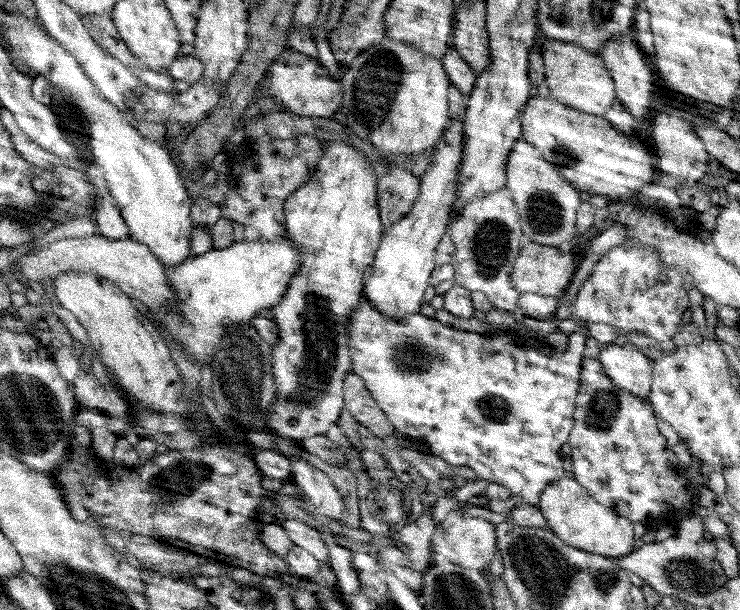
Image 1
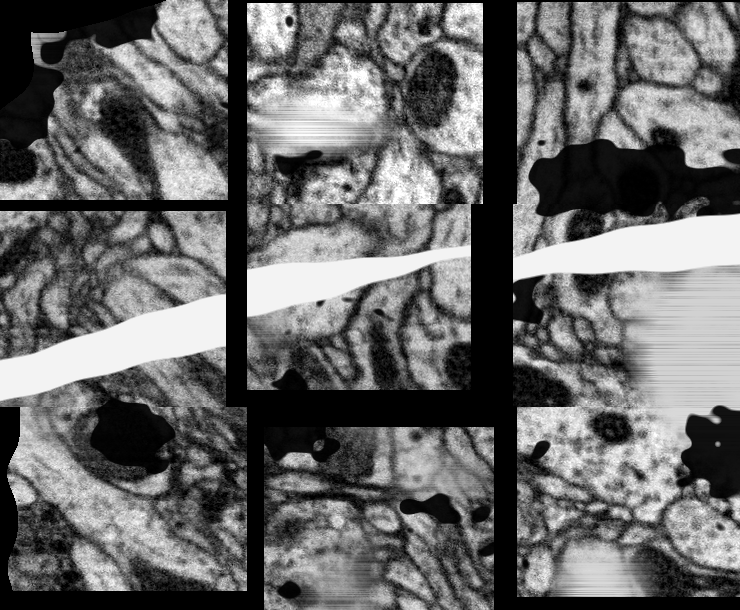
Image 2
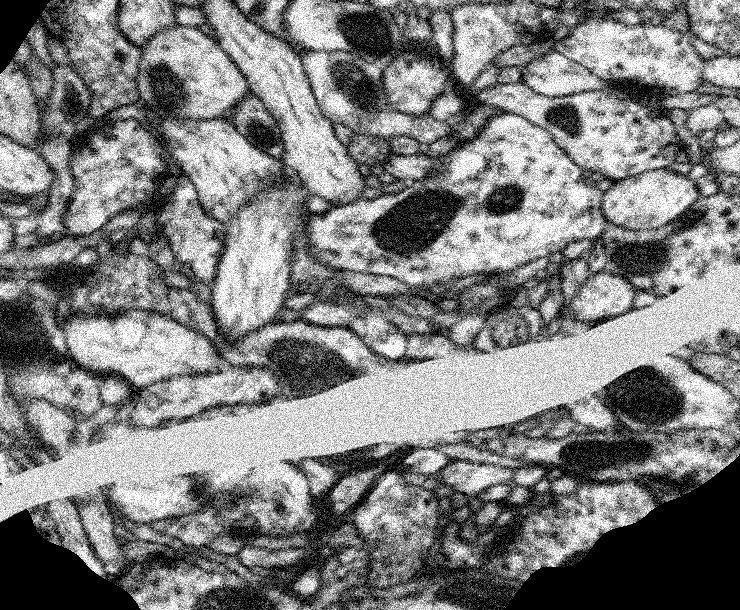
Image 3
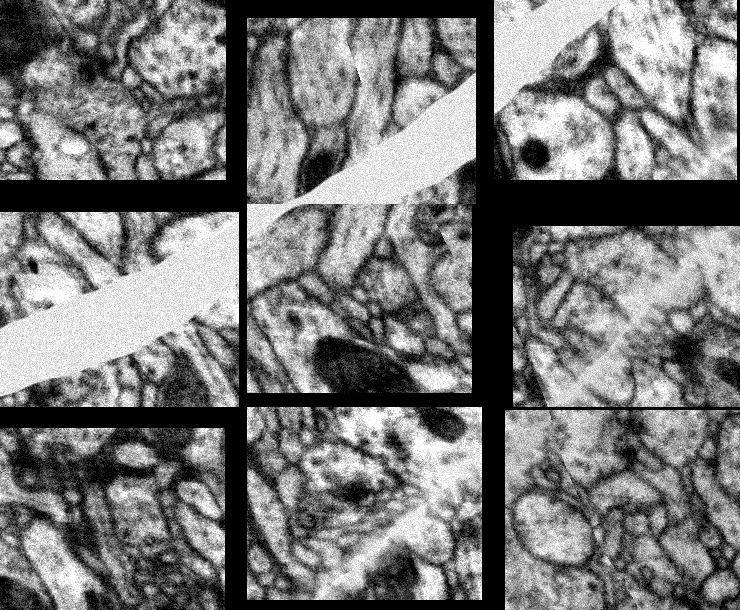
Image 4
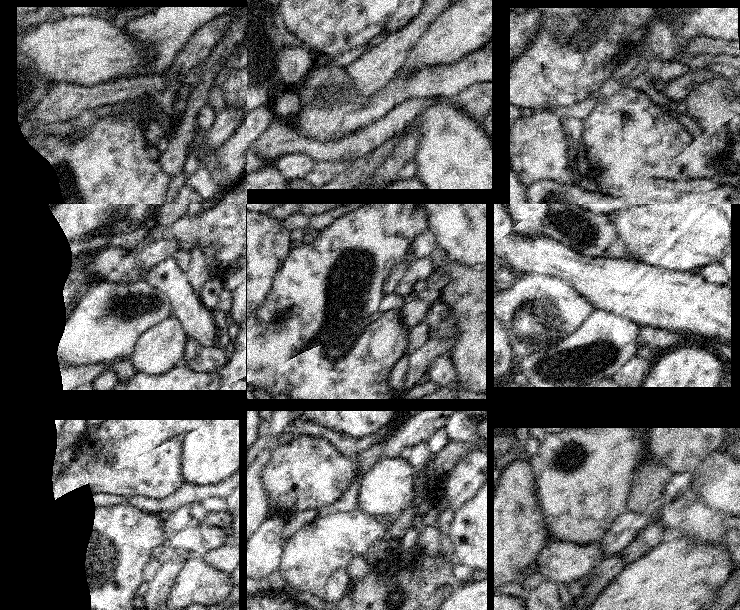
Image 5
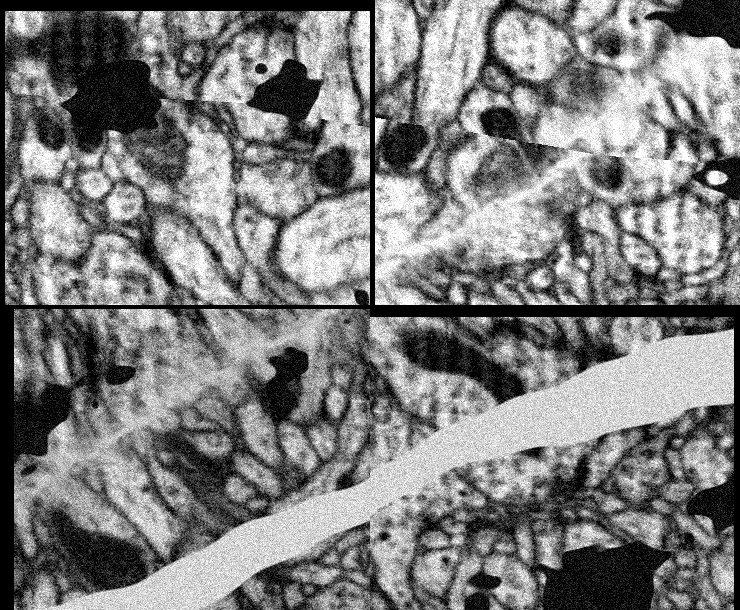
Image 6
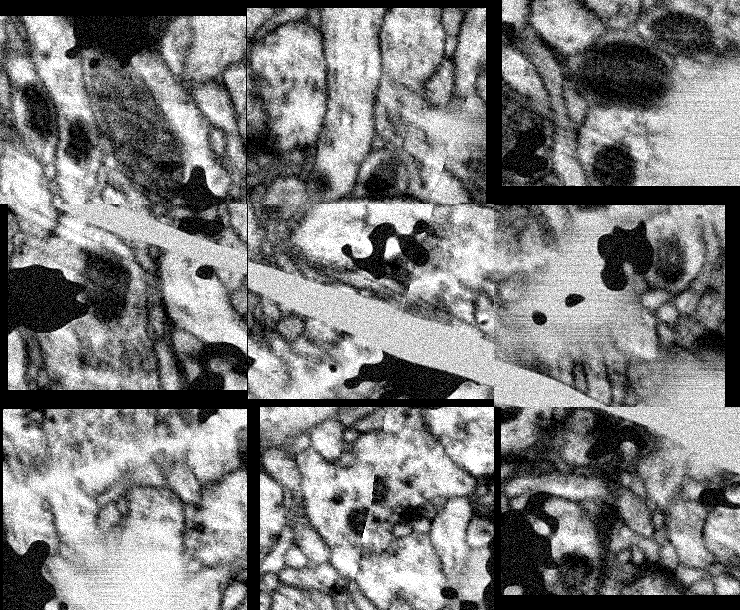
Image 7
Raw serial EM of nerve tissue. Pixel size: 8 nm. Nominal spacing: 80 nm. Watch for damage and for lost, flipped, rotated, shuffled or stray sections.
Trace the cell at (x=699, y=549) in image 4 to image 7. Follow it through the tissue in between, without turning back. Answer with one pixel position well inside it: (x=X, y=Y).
(x=685, y=523)

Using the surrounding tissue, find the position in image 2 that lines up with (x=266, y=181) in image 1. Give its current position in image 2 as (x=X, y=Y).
(x=326, y=191)

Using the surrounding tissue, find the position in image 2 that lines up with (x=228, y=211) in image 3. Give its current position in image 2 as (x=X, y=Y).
(x=359, y=204)

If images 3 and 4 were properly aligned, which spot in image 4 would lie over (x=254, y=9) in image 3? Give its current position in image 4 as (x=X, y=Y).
(x=398, y=56)

